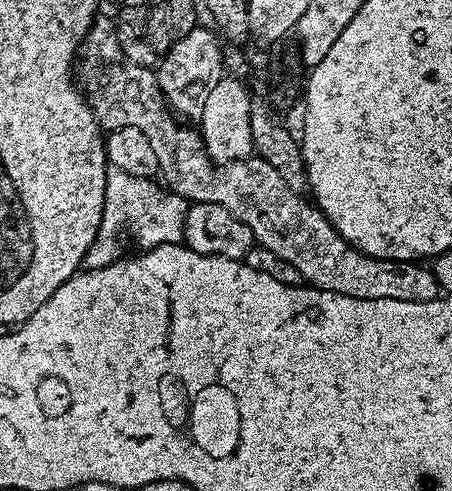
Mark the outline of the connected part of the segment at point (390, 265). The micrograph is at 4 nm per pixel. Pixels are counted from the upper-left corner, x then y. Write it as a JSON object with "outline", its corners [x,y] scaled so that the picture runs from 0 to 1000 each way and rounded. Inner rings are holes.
{"outline":[[[217,35],[204,45],[204,57],[195,63],[190,73],[190,104],[195,96],[195,112],[179,110],[173,120],[173,169],[181,179],[181,191],[188,202],[195,204],[199,222],[208,230],[215,251],[232,269],[259,267],[272,259],[294,259],[296,263],[314,263],[314,271],[323,271],[323,279],[332,279],[332,295],[341,295],[341,312],[350,312],[350,336],[354,338],[352,354],[363,356],[361,371],[367,375],[369,387],[385,395],[400,397],[412,407],[425,413],[471,413],[473,418],[491,418],[500,426],[500,434],[509,434],[518,442],[527,442],[527,450],[535,450],[535,458],[544,458],[544,466],[553,466],[560,489],[573,501],[584,503],[588,509],[597,509],[608,521],[619,523],[628,532],[637,532],[642,540],[650,540],[650,546],[659,548],[659,556],[666,558],[670,574],[675,578],[701,585],[715,593],[728,593],[730,597],[757,597],[765,605],[792,605],[794,609],[869,609],[872,613],[951,613],[960,605],[960,562],[956,558],[954,542],[923,540],[918,534],[905,532],[898,536],[878,536],[872,527],[821,527],[816,519],[805,519],[785,503],[772,503],[765,489],[735,464],[730,450],[715,434],[708,432],[708,424],[697,418],[677,415],[664,407],[666,399],[657,391],[642,385],[642,377],[633,377],[633,369],[624,369],[624,352],[615,352],[615,344],[606,344],[606,336],[597,336],[597,328],[577,324],[573,320],[551,320],[546,324],[529,324],[515,332],[498,332],[493,336],[480,336],[469,330],[467,320],[460,318],[460,305],[451,301],[451,287],[442,281],[440,265],[425,255],[407,255],[416,259],[396,259],[387,251],[392,244],[385,240],[383,228],[376,224],[369,210],[363,208],[363,193],[354,185],[354,175],[345,163],[345,147],[334,136],[308,136],[296,132],[296,124],[288,124],[270,108],[270,92],[261,84],[257,73],[257,55],[230,35]]]}

